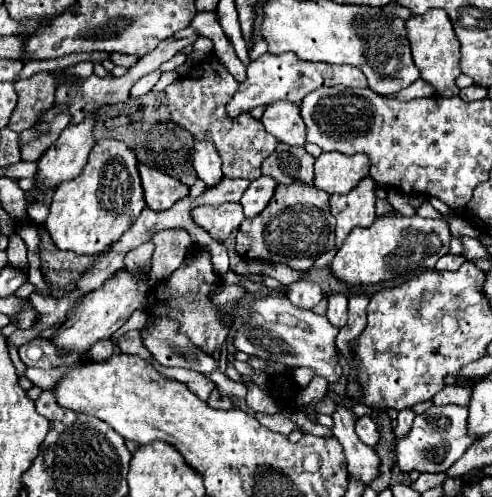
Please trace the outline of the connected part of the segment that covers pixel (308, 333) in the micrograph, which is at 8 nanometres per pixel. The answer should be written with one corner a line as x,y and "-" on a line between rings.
268,296
264,300
256,300
250,318
244,320
242,326
236,330
234,344
238,350
250,356
280,362
288,370
300,366
310,368
316,376
328,380
328,384
336,384
342,378
342,366
334,344
336,336
338,330
328,322
326,316
296,308
286,296

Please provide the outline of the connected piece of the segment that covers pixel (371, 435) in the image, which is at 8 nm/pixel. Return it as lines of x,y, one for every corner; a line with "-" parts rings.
362,416
356,422
356,434
358,434
358,438
364,444
374,446
376,444
376,438
378,438
378,428
376,428
376,424
374,424
374,420
370,416

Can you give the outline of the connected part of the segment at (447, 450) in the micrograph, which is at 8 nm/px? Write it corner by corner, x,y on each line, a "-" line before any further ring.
456,404
430,406
424,414
418,414
414,418
410,432
396,442
396,458
398,458
396,464
400,472
402,474
410,474
412,470
446,472
476,440
476,438
468,438
466,434
466,418
468,418
468,410

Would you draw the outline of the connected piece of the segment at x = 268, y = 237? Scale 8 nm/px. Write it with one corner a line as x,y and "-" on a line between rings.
292,182
288,186
276,186
266,210
256,218
244,220
236,236
236,250
242,258
266,260
274,264
286,264
294,270
306,270
314,266
316,258
334,248
336,220
328,204
330,196
318,190
314,184

